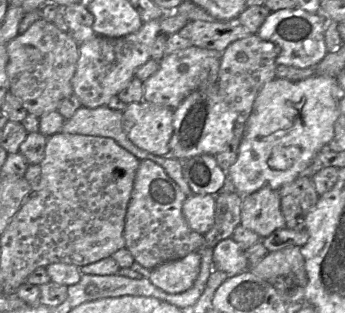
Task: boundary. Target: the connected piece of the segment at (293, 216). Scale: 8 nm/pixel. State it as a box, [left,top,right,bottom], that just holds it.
[278,176,320,230]

